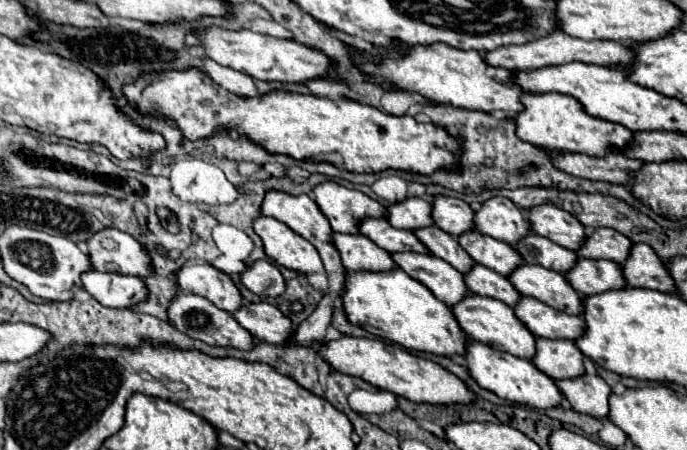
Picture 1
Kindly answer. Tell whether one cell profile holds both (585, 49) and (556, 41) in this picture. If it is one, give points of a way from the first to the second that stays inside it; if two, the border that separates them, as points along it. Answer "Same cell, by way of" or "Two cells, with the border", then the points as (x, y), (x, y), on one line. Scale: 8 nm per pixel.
Same cell, by way of (571, 48)

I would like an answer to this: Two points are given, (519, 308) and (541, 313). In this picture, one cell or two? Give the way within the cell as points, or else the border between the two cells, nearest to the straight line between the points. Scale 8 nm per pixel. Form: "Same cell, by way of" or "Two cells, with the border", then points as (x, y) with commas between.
Same cell, by way of (530, 307)

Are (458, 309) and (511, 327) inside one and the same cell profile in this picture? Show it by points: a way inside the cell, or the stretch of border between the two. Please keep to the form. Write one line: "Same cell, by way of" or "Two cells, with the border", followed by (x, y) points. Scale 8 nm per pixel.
Same cell, by way of (474, 317), (486, 320)

